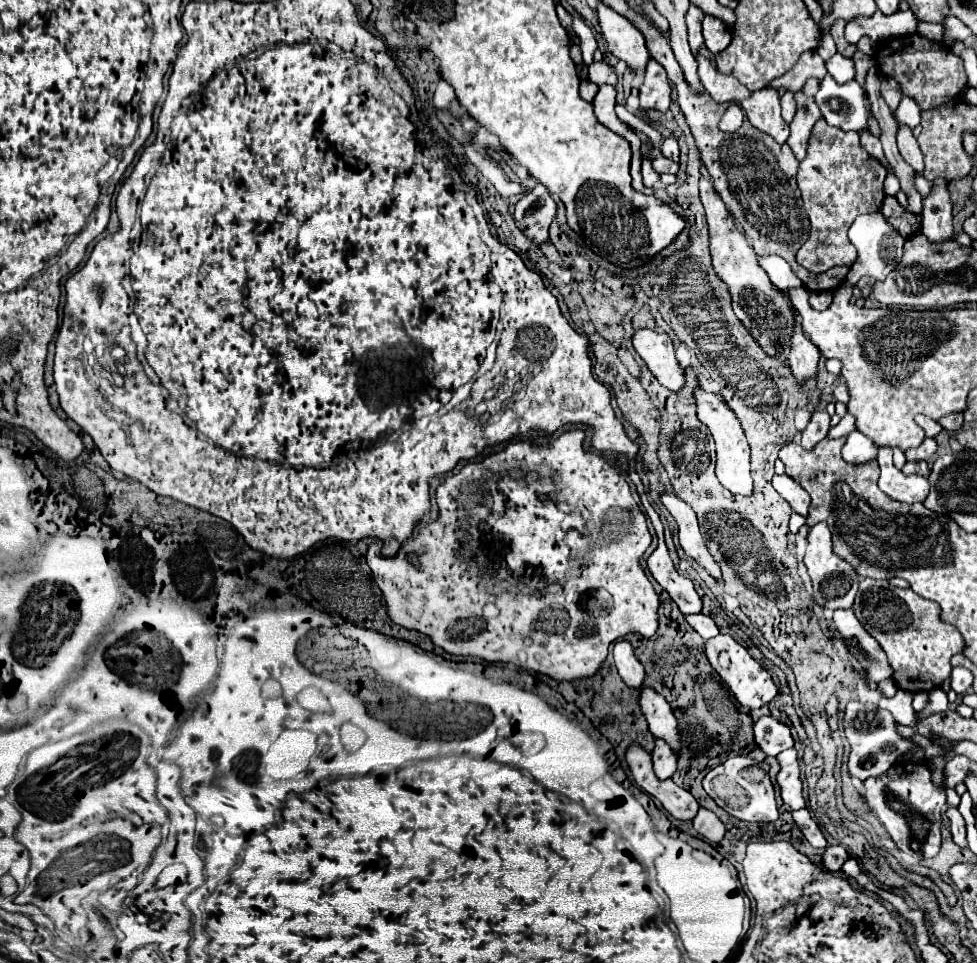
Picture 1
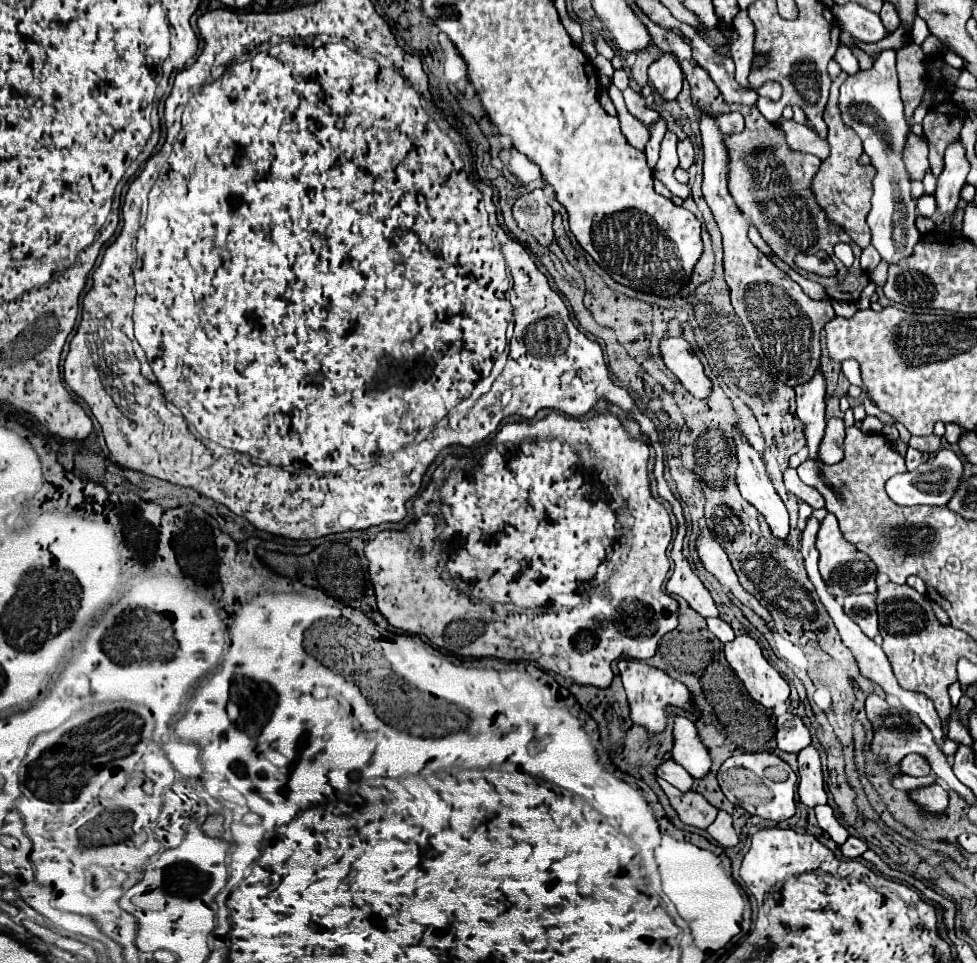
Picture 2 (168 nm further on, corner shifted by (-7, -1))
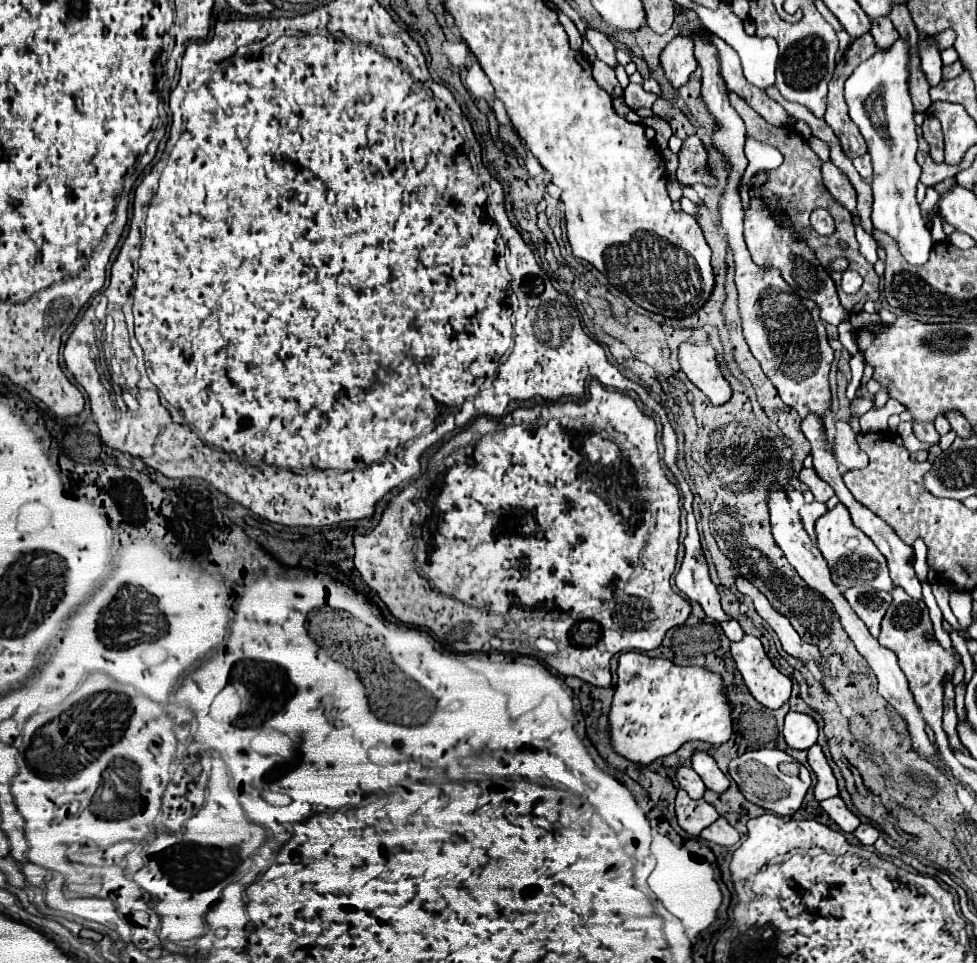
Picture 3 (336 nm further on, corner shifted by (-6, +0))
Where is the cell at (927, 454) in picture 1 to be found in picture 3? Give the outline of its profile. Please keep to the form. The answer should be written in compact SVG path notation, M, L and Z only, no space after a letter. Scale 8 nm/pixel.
M914 422L914 434L918 440L928 444L938 444L940 434L934 428L934 422Z

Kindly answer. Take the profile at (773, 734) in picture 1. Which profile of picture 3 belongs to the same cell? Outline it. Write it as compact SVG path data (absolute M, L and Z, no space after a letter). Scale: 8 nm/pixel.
M788 712L784 722L784 738L790 748L808 750L816 744L818 738L818 724L810 714Z

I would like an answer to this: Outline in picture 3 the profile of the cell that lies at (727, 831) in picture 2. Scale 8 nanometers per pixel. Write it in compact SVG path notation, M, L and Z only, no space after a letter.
M718 818L714 824L710 824L706 830L702 830L700 838L714 842L718 846L734 846L740 840L738 832L724 818Z

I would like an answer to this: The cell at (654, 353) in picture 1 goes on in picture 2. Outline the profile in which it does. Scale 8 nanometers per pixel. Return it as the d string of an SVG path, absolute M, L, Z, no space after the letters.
M663 337L659 341L659 351L665 367L673 371L679 383L693 397L707 397L711 391L711 381L703 373L701 361L691 351L691 345L683 337Z

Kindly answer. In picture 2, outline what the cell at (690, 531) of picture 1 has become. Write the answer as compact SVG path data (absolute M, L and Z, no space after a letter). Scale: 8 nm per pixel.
M701 529L701 533L699 533L699 537L697 537L697 555L699 555L699 559L701 559L701 565L703 565L723 587L727 587L743 605L747 605L749 609L753 609L761 619L765 619L765 621L771 619L769 611L767 611L763 605L759 605L759 601L757 601L753 595L749 595L749 593L739 585L737 575L735 575L735 571L733 571L733 567L731 567L731 563L729 563L729 559L727 559L727 553L725 553L725 551L721 549L721 545L719 545L709 533L705 533L703 529Z

